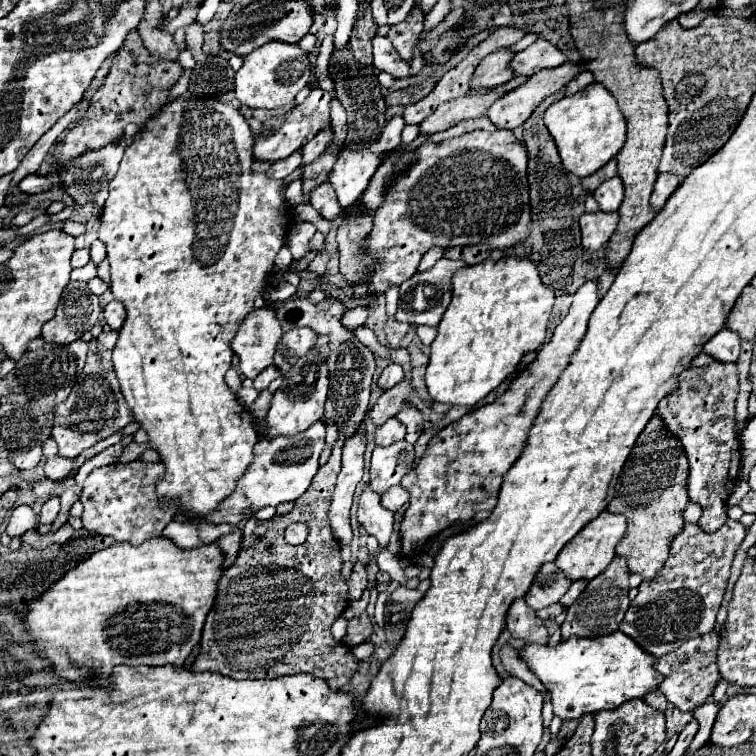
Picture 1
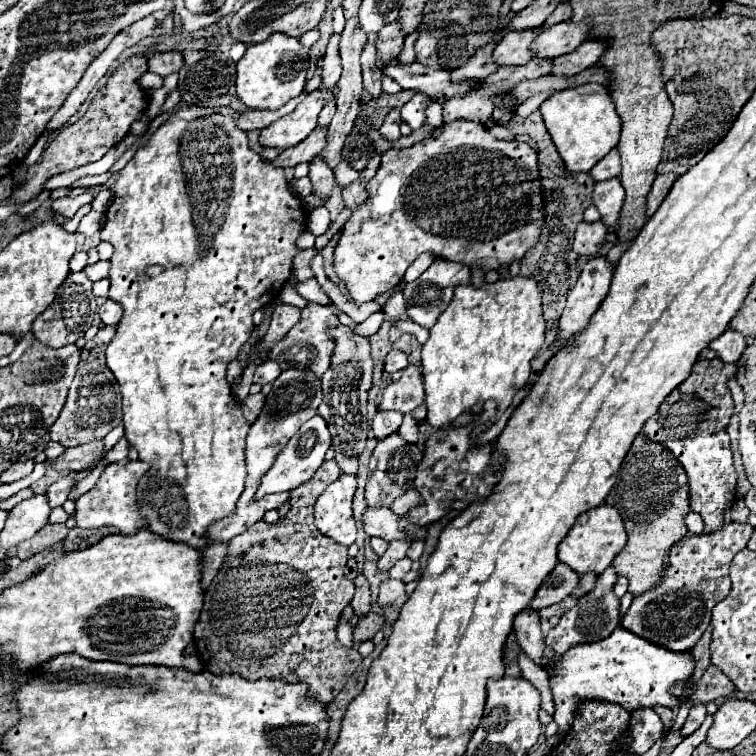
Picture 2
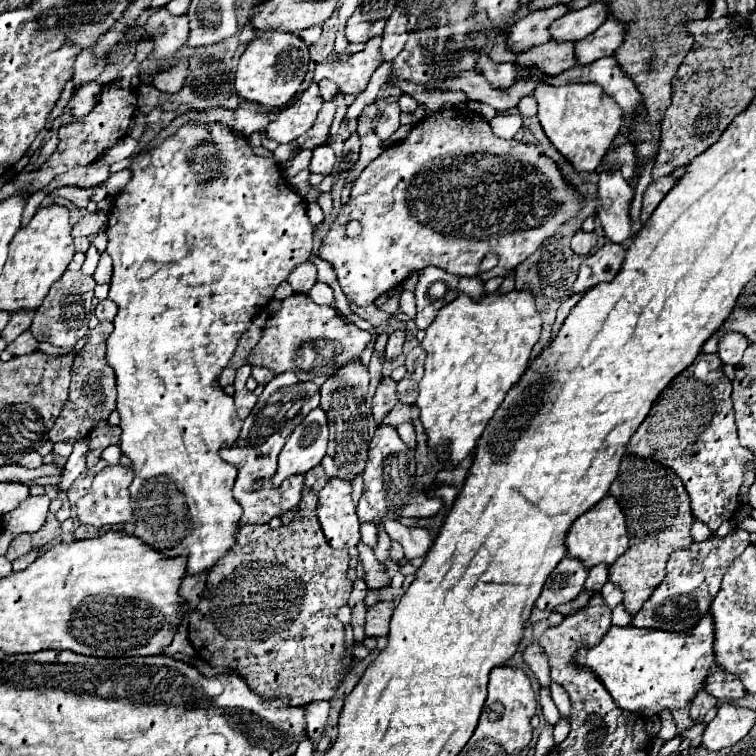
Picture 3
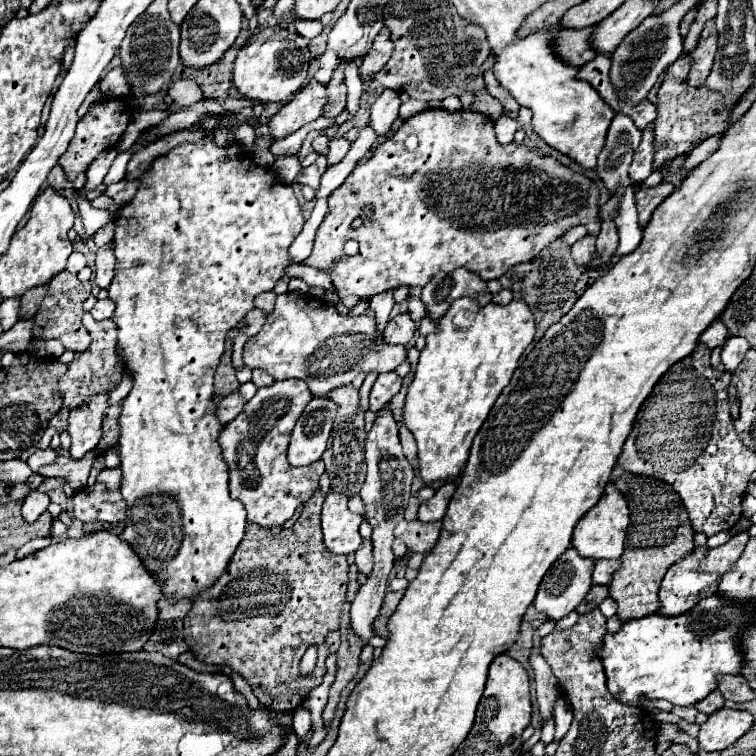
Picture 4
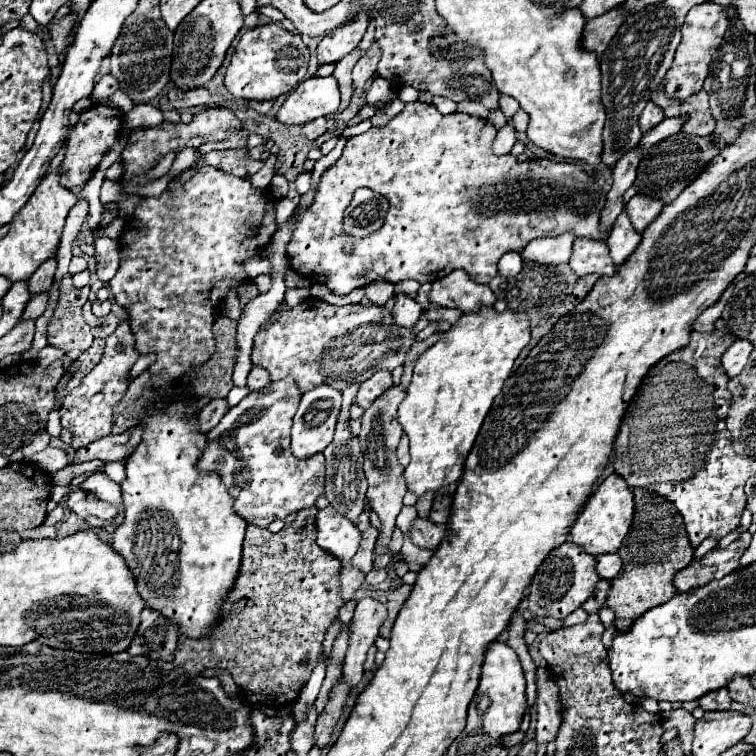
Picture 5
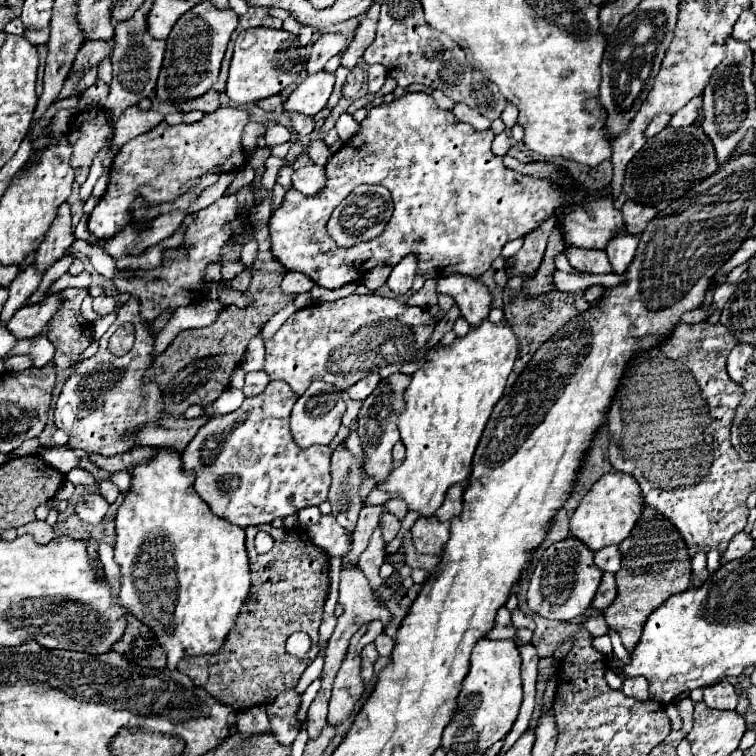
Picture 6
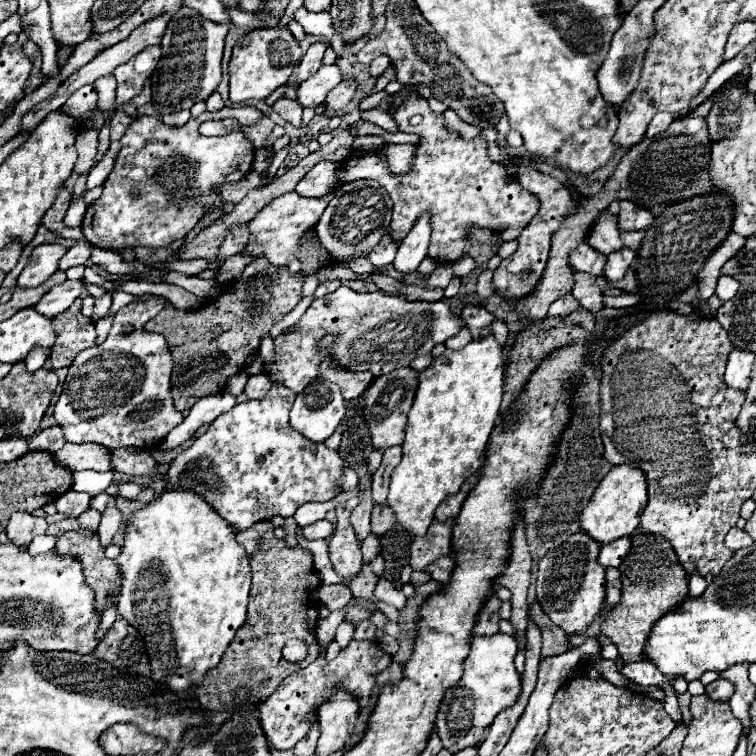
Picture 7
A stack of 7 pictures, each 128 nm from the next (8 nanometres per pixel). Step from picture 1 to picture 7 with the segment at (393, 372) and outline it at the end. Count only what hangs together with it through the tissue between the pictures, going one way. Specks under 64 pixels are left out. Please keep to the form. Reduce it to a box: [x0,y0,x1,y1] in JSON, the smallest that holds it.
[394,212,430,274]

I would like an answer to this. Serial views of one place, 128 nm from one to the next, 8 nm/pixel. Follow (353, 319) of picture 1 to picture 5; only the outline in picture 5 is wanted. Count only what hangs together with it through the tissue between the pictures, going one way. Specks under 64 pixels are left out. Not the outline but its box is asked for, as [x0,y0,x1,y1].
[286,100,606,296]

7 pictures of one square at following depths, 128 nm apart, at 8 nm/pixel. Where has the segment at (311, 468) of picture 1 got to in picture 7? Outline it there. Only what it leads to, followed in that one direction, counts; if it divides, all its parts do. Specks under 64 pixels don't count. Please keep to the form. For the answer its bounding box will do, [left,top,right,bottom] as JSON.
[290,378,346,442]

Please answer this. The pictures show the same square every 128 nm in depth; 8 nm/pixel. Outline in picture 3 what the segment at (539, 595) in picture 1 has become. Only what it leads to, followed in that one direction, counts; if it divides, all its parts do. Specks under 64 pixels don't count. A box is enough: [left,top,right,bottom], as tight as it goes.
[536,556,588,610]

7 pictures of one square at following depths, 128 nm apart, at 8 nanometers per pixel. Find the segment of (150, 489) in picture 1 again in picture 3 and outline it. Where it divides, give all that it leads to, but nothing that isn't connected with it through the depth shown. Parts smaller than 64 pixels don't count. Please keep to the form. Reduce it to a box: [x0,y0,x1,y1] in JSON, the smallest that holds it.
[76,464,134,528]

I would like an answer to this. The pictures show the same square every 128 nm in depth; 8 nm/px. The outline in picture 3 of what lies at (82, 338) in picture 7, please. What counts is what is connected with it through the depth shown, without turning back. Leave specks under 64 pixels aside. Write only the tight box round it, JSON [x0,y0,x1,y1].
[30,270,94,348]

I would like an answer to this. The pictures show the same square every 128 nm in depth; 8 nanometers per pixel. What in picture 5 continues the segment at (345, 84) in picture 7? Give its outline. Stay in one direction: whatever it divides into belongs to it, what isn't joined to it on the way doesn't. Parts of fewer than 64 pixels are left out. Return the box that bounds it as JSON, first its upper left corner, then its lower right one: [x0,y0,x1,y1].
[352,44,380,88]

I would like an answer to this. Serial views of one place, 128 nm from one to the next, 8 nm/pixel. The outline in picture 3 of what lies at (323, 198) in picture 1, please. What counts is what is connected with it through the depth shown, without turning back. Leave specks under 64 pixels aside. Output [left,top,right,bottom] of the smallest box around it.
[310,144,336,174]

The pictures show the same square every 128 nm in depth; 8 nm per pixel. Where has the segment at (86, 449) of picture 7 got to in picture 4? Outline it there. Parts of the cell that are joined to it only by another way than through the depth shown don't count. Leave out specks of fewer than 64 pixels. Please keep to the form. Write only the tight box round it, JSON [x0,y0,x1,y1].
[28,448,58,472]

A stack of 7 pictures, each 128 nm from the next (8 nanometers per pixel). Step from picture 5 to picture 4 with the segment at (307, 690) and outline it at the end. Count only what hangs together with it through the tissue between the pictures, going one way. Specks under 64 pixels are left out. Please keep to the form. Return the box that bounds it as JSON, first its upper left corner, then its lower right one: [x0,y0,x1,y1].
[292,708,312,740]

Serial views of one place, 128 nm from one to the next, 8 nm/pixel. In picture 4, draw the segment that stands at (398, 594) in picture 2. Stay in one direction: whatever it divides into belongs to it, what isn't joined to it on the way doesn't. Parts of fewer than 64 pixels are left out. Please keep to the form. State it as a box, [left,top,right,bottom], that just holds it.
[356,538,374,576]

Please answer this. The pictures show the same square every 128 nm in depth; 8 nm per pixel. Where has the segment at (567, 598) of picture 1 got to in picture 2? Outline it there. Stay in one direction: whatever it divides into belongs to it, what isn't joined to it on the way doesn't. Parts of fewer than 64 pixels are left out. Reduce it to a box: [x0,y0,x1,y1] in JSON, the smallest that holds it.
[572,572,596,598]

